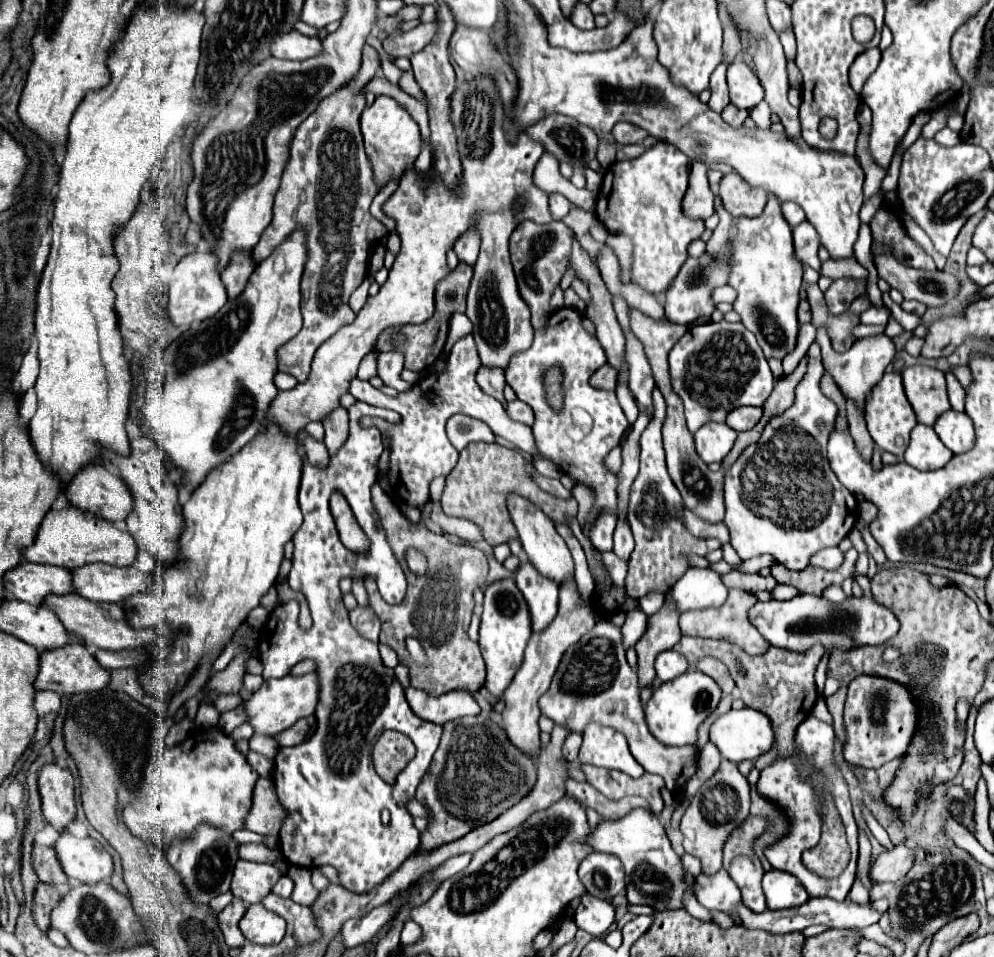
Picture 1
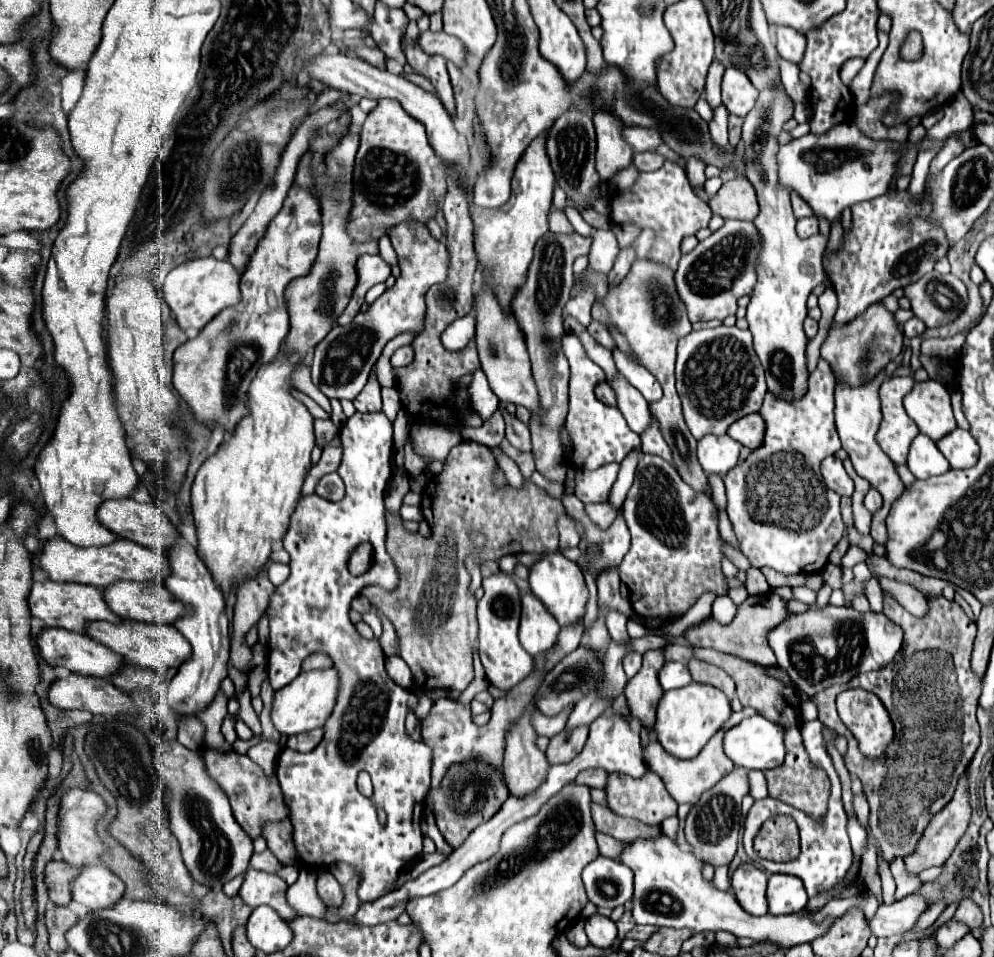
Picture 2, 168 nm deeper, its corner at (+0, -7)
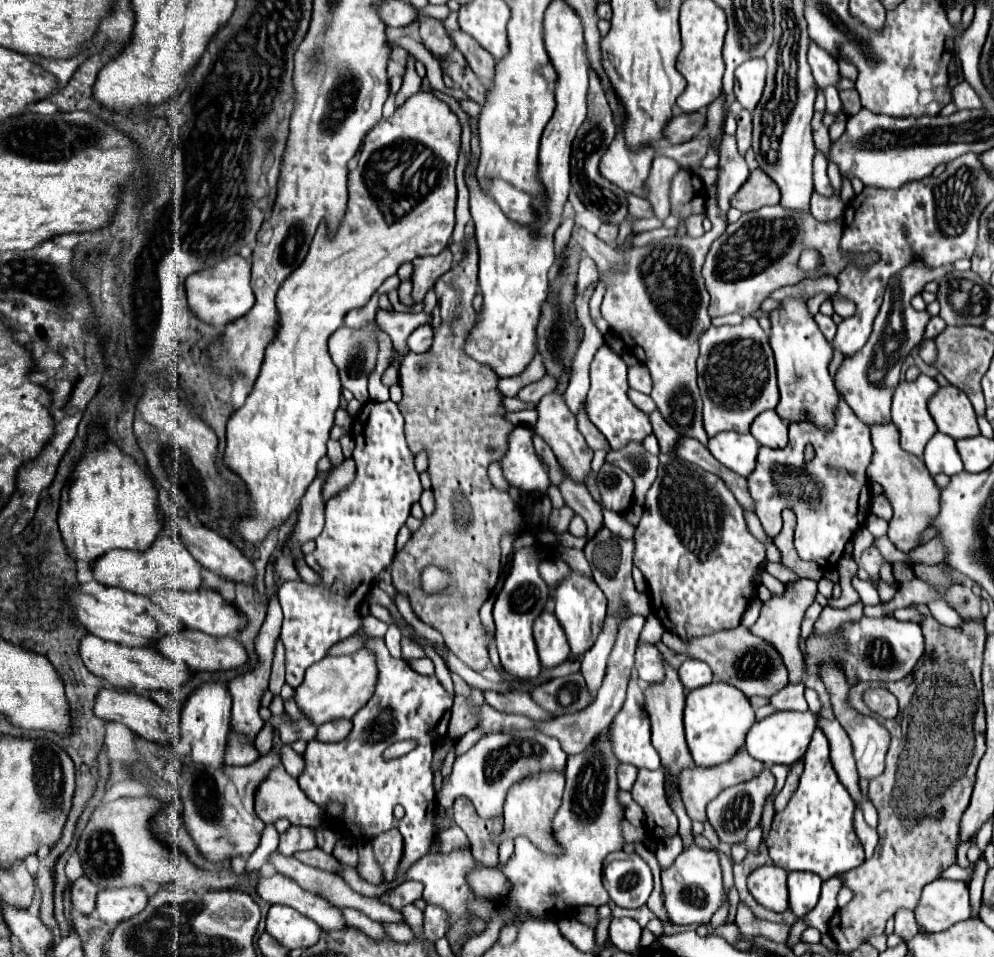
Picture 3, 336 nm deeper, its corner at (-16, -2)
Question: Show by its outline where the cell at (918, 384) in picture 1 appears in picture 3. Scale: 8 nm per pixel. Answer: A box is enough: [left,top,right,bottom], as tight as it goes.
[928,386,978,440]

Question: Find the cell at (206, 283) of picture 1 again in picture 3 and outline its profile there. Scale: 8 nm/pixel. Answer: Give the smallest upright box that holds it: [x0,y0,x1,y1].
[186,254,254,328]

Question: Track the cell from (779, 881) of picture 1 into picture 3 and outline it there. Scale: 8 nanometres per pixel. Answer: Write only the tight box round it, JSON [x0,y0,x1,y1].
[788,872,822,918]

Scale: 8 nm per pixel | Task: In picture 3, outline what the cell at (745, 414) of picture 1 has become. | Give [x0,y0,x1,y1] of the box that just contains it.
[750,410,788,448]

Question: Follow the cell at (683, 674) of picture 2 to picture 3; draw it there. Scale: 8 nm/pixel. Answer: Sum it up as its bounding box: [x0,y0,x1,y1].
[678,658,712,690]

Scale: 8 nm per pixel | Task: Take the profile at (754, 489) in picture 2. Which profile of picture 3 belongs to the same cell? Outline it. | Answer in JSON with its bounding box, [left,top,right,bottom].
[748,400,872,568]

